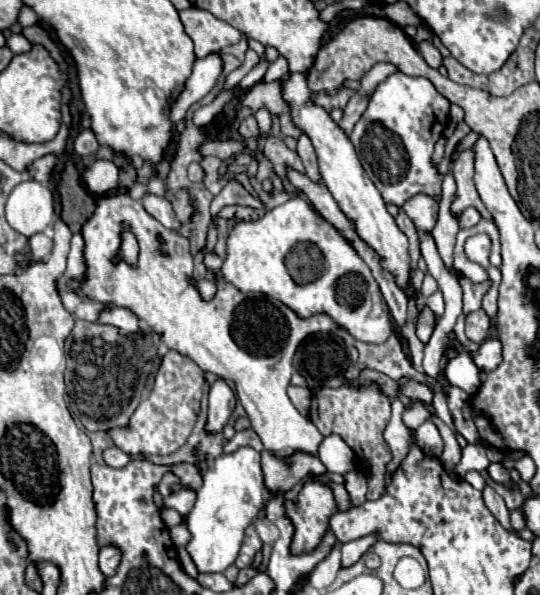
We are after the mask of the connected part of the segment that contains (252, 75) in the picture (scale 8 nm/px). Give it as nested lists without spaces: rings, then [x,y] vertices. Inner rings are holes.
[[[262,59],[258,67],[254,67],[254,69],[252,69],[252,71],[250,71],[250,73],[244,77],[244,79],[240,79],[240,81],[238,81],[236,89],[246,89],[246,87],[252,87],[254,83],[258,83],[258,81],[264,77],[266,69],[268,69],[268,63]]]

